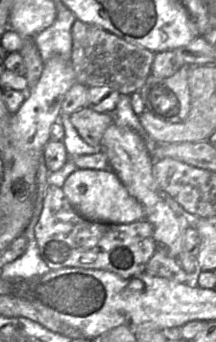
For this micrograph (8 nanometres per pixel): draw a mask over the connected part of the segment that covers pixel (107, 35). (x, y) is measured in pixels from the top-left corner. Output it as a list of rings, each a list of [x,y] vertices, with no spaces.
[[[76,19],[71,29],[70,62],[79,83],[90,86],[109,86],[120,94],[138,91],[150,75],[155,53],[132,44],[103,28]]]

